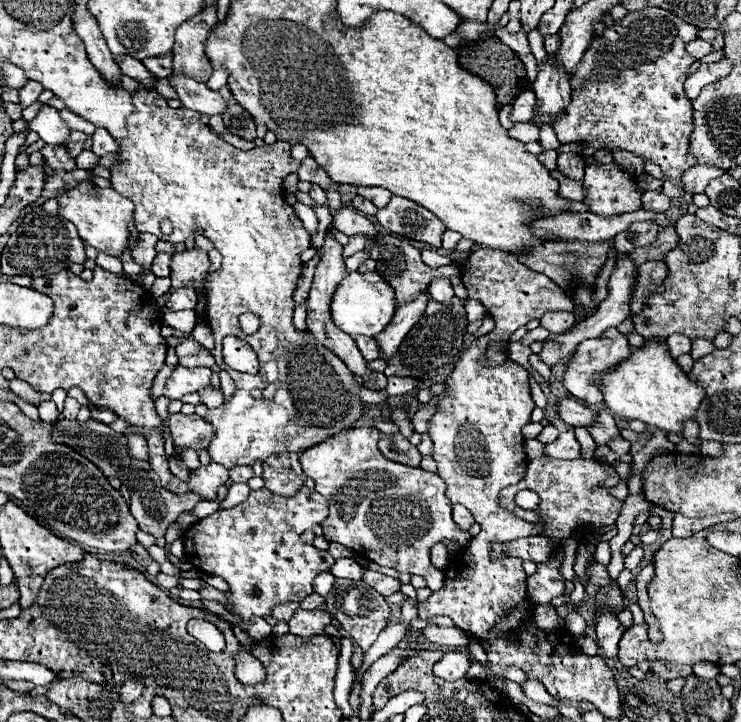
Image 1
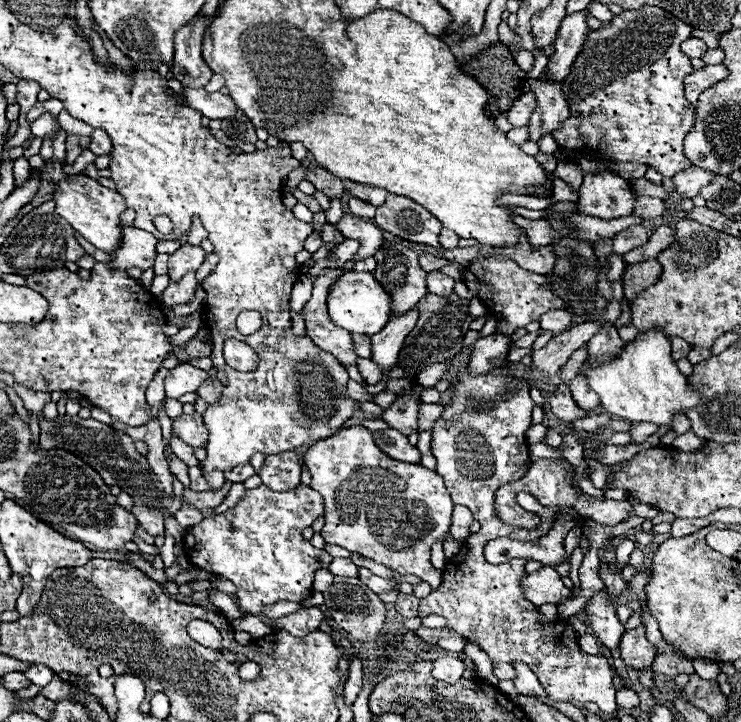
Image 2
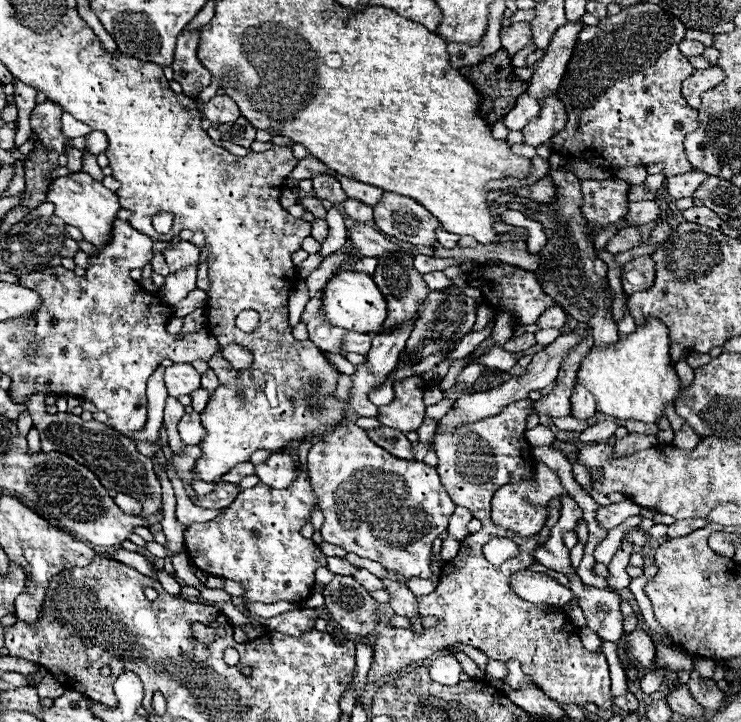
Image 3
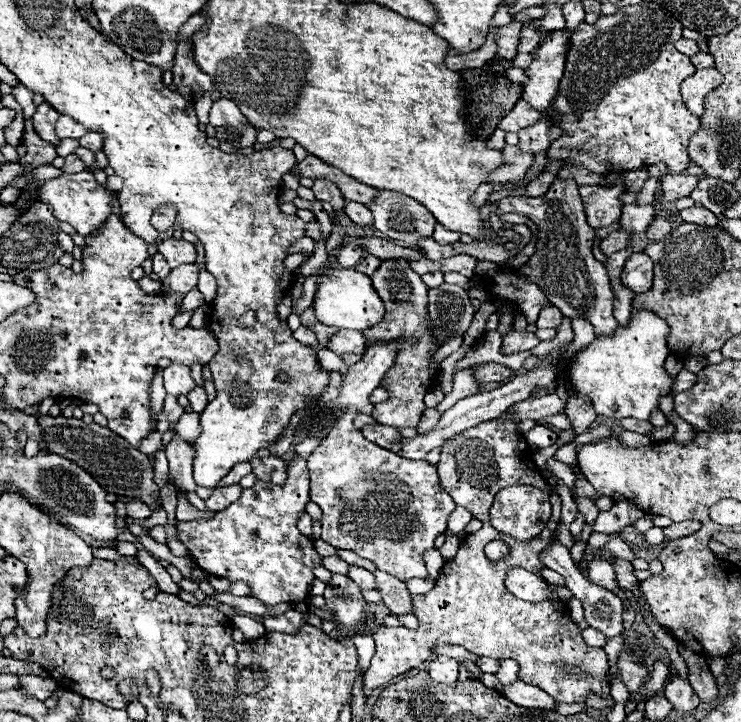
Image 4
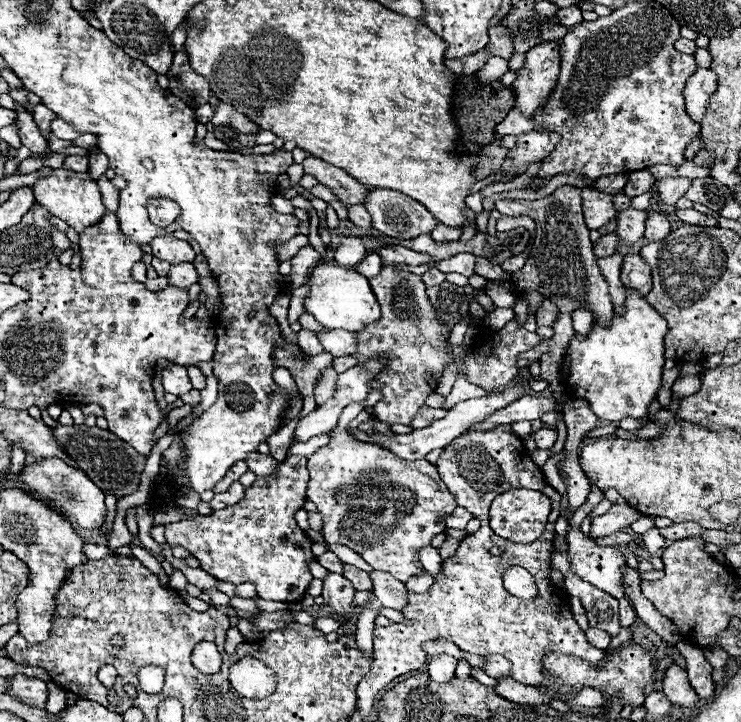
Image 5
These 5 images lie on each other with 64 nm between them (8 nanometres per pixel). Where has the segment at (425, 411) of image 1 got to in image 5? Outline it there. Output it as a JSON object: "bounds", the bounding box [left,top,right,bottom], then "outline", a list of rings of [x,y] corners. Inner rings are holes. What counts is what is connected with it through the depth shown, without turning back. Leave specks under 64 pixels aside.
{"bounds":[442,374,488,410],"outline":[[[458,374],[458,376],[456,376],[456,382],[454,382],[454,386],[452,386],[452,392],[446,396],[442,408],[444,408],[444,410],[450,410],[454,404],[458,404],[458,402],[462,402],[462,400],[480,398],[480,396],[486,396],[486,394],[488,394],[486,390],[482,390],[482,388],[478,388],[476,384],[468,382],[464,374]]]}

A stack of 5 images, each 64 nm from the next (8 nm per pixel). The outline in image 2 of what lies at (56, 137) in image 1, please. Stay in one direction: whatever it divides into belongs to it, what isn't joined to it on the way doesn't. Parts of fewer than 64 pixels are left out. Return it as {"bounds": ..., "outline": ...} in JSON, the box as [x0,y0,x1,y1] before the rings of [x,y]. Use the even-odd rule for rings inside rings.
{"bounds":[30,112,60,138],"outline":[[[48,112],[38,118],[38,124],[30,124],[30,128],[32,128],[32,134],[40,136],[40,138],[56,138],[56,134],[60,130],[56,118]]]}

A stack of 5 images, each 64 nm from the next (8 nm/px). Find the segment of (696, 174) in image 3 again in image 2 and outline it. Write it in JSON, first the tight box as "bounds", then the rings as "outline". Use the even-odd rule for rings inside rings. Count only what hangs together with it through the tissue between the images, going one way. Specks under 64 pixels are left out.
{"bounds":[672,166,714,198],"outline":[[[690,166],[688,170],[678,172],[678,174],[672,178],[672,184],[674,184],[674,190],[676,190],[682,198],[694,198],[694,196],[710,182],[710,178],[714,178],[714,172],[702,170],[702,168],[698,168],[698,166]]]}

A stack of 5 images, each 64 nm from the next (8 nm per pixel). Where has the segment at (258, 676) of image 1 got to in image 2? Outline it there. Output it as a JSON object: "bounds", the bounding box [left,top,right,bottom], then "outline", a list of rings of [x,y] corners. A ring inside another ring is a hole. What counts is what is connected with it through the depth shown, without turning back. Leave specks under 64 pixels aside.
{"bounds":[238,662,260,682],"outline":[[[242,662],[238,668],[238,676],[246,682],[254,682],[260,676],[260,666],[256,662]]]}

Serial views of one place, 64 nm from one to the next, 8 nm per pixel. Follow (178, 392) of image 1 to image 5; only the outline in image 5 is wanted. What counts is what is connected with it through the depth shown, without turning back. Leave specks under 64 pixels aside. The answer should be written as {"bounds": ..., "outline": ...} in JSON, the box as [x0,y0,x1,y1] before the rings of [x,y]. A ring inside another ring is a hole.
{"bounds":[162,364,192,396],"outline":[[[172,364],[172,366],[164,368],[164,372],[162,372],[162,384],[164,384],[166,392],[176,394],[176,396],[186,394],[186,392],[192,390],[188,374],[186,374],[186,366],[178,366],[178,364]]]}

